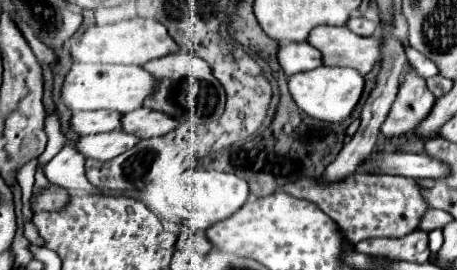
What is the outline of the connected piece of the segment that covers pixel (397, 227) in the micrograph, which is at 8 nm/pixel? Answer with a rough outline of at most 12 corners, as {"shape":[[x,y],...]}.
{"shape":[[356,173],[294,181],[352,243],[404,237],[426,211],[416,181]]}

